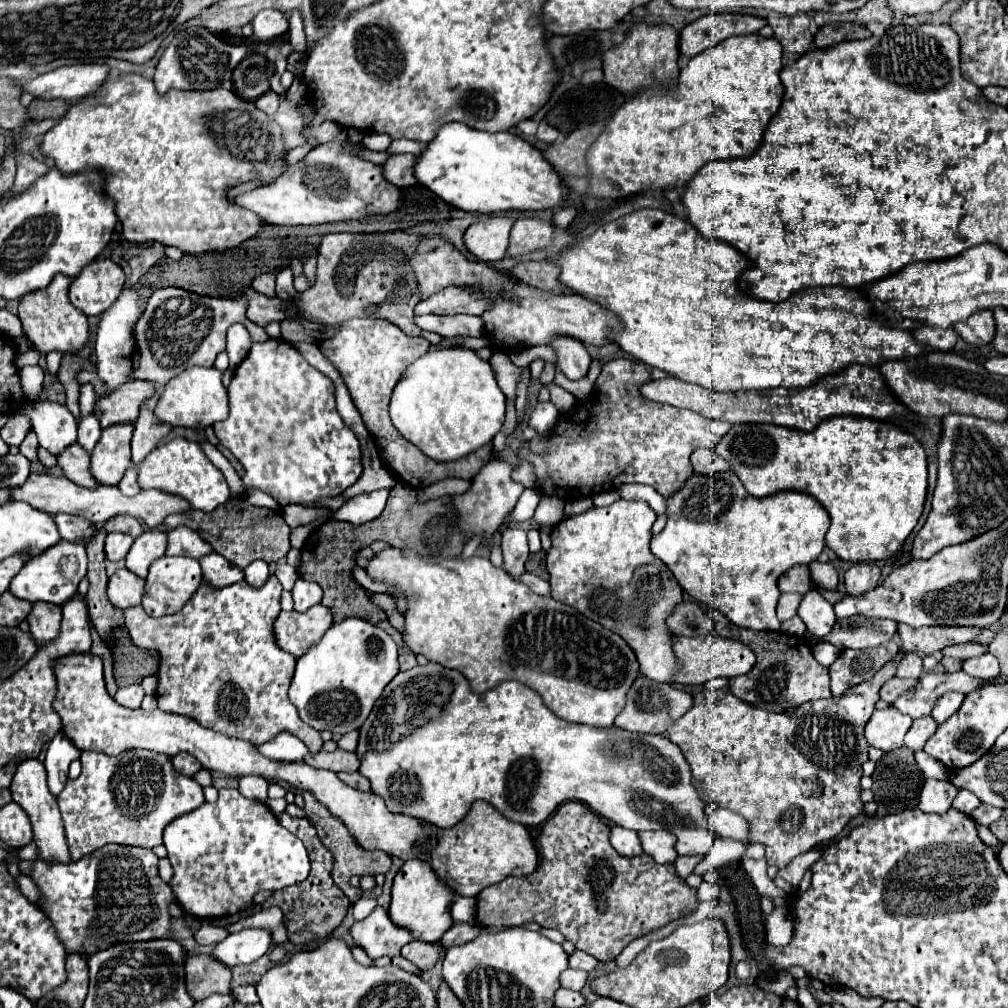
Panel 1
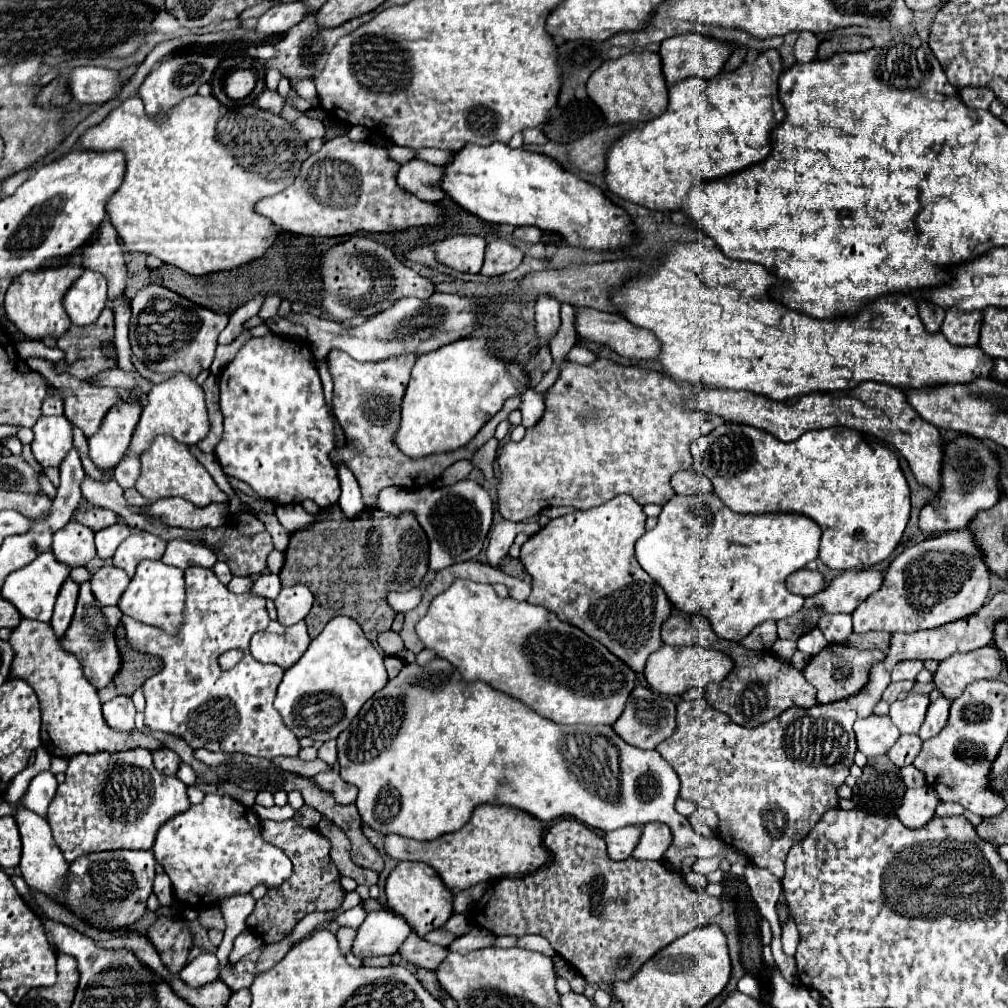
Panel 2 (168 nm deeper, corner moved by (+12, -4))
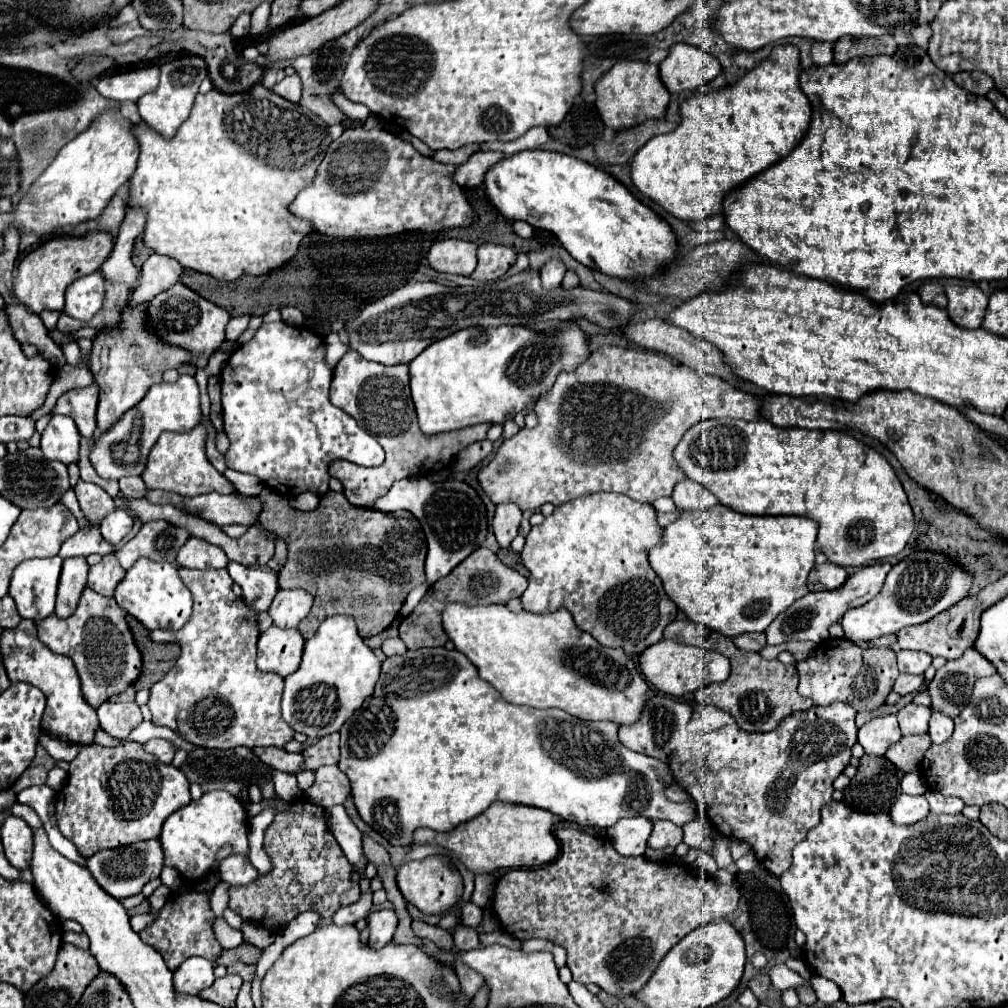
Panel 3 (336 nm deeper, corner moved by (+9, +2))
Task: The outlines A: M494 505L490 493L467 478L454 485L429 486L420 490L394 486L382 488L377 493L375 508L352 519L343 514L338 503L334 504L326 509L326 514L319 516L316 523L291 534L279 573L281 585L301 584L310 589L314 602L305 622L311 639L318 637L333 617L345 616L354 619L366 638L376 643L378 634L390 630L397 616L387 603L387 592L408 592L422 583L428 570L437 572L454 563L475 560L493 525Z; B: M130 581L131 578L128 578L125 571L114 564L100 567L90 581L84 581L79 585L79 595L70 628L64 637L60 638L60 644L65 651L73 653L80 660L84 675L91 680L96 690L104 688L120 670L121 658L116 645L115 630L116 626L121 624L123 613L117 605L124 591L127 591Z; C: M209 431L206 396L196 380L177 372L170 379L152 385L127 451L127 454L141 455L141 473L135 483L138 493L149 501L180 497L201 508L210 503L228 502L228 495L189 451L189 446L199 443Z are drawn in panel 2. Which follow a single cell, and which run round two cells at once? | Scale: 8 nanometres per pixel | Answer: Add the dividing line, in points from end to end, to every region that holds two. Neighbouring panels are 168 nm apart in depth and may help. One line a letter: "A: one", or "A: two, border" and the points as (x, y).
A: two, border (374, 509), (388, 514), (409, 510), (415, 515), (428, 540), (429, 569)
B: two, border (90, 581), (91, 593), (95, 600), (104, 606), (116, 607)
C: two, border (189, 445), (178, 441), (170, 434), (163, 433), (158, 434), (141, 454)

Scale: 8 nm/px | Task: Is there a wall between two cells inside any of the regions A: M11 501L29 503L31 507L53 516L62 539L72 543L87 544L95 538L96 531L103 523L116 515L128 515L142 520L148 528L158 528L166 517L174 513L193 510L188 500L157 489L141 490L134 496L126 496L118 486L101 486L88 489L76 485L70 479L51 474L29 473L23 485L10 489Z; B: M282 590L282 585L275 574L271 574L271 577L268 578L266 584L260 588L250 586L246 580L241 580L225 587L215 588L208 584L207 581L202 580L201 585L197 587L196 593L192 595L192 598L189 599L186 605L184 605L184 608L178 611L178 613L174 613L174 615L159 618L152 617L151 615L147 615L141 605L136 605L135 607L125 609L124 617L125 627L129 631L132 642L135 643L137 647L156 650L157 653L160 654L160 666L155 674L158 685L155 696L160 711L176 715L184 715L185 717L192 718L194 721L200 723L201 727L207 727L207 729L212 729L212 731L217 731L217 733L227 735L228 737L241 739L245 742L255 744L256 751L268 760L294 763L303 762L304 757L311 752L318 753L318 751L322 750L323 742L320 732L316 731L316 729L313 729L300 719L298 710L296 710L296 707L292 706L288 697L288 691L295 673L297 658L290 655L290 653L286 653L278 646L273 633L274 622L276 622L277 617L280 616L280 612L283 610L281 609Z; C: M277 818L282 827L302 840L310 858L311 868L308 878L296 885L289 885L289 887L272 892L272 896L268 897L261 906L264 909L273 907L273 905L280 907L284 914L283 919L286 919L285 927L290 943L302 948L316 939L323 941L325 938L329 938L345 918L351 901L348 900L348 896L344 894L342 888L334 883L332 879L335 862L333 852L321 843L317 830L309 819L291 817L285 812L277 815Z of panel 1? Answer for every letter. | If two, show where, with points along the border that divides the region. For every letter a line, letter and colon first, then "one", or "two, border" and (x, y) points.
A: two, border (53, 516), (60, 512), (84, 516), (91, 519), (99, 527)
B: two, border (256, 746), (274, 738), (280, 732), (286, 731), (293, 734), (311, 751)
C: one

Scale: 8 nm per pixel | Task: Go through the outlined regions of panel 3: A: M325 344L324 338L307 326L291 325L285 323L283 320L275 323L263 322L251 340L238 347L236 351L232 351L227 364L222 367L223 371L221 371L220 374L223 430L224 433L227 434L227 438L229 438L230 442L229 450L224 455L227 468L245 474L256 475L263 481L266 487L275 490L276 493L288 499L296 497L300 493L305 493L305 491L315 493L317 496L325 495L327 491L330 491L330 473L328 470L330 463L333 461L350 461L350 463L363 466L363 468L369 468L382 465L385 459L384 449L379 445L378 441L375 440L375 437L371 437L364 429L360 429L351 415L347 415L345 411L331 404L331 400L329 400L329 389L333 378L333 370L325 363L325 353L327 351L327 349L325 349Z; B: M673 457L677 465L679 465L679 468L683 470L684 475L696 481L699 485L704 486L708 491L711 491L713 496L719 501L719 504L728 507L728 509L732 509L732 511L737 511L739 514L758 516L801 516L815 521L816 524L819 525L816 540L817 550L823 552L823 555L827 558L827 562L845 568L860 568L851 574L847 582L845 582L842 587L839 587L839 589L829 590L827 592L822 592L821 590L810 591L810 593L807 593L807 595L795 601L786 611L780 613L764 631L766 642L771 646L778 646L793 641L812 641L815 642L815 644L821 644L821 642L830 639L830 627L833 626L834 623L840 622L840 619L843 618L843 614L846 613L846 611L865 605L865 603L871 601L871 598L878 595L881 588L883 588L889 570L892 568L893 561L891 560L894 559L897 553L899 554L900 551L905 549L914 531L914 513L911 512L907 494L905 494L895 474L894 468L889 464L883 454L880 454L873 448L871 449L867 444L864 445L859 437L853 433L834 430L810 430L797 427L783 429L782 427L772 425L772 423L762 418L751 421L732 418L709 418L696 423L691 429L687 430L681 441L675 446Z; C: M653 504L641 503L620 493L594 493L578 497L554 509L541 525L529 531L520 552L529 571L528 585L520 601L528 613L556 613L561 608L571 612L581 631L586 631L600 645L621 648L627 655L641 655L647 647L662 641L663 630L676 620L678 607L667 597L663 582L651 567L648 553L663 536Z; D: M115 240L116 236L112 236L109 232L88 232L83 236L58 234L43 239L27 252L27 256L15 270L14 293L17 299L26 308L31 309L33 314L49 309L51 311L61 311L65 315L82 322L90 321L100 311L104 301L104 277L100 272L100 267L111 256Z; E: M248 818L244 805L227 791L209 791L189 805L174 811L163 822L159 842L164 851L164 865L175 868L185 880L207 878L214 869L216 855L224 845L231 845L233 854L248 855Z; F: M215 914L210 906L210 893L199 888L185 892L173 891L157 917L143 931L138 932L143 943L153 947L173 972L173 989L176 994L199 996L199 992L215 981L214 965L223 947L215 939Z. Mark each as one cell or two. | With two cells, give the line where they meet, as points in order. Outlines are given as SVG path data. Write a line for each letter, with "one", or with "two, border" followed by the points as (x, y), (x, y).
A: one
B: two, border (891, 559), (880, 559), (863, 565), (860, 568)
C: one
D: two, border (99, 270), (77, 278), (64, 291), (63, 311)
E: one
F: two, border (214, 963), (202, 956), (194, 955), (187, 958), (174, 972)

